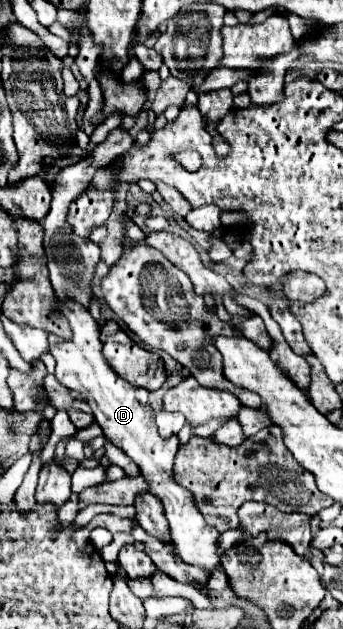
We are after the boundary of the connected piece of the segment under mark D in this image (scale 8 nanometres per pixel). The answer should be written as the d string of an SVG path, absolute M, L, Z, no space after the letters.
M76 301L60 303L58 311L68 319L72 327L72 339L62 341L56 335L48 337L50 353L56 359L56 379L64 387L78 391L88 399L88 405L94 411L96 423L104 429L104 437L116 447L120 447L142 469L142 477L150 483L150 493L158 497L164 507L164 517L168 519L168 527L170 527L180 559L212 575L220 565L220 557L218 557L220 533L214 527L208 527L204 523L202 515L192 503L190 493L178 483L174 483L172 479L172 467L178 453L178 439L176 437L162 439L158 435L158 427L152 421L152 413L154 413L152 407L140 401L138 389L130 385L128 381L124 381L122 377L118 377L112 371L112 367L106 363L102 355L100 329L90 317L90 313Z

